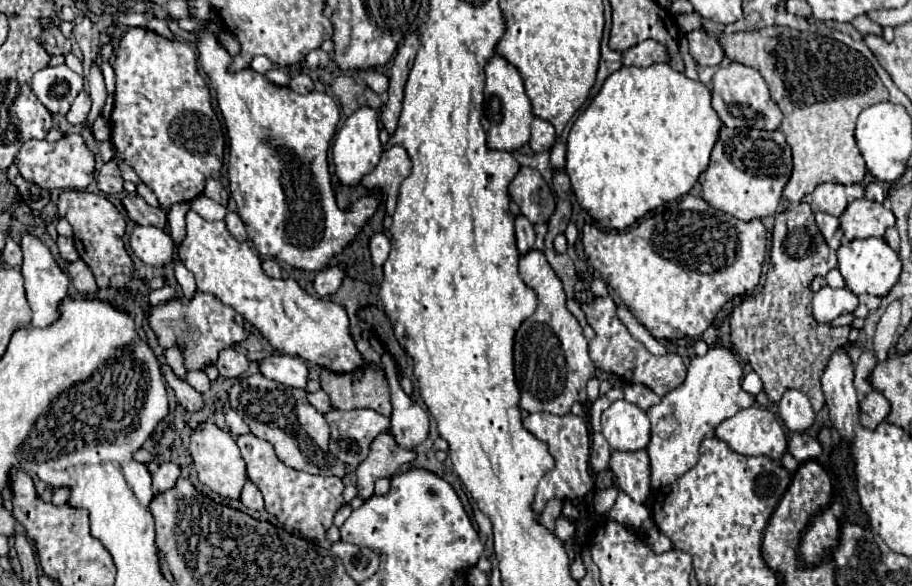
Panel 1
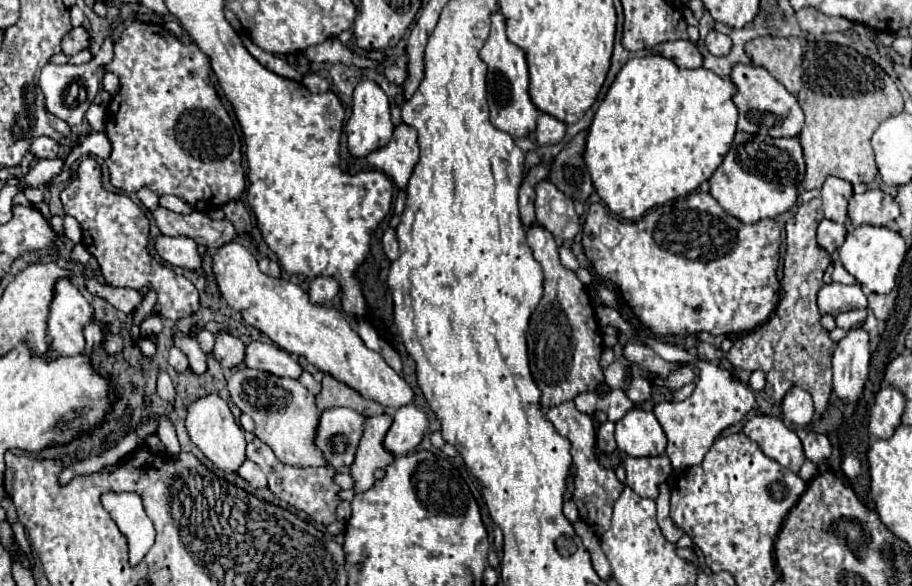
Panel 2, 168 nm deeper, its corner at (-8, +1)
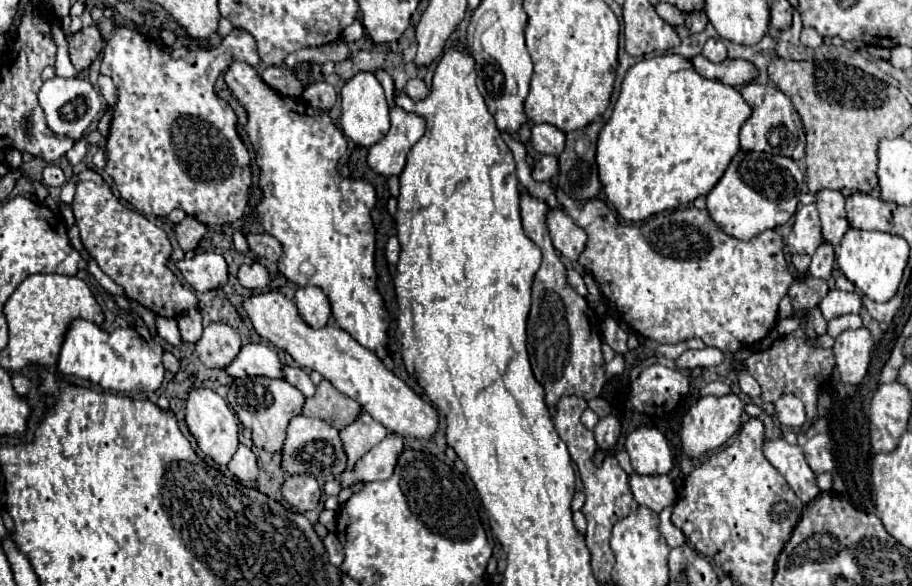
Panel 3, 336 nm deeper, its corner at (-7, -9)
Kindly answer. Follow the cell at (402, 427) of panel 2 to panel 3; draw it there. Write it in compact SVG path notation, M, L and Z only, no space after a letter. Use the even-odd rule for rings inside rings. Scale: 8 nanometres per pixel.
M388 434L380 444L376 444L370 452L366 452L352 470L346 468L340 474L340 486L350 488L356 482L368 484L376 480L388 480L394 472L402 448L404 448L404 440L396 434Z

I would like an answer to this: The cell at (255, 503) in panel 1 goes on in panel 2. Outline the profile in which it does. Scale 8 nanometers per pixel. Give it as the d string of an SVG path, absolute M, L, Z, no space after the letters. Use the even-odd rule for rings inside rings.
M245 460L245 464L239 468L237 474L239 474L243 480L247 480L255 490L267 488L267 478L265 478L265 474L263 474L261 468L259 468L255 462L251 462L251 460Z

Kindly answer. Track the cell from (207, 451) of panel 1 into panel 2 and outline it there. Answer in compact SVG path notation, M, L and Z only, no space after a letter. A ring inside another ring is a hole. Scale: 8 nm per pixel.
M209 394L205 398L199 398L187 408L187 432L191 436L191 442L209 458L219 470L225 472L237 472L241 464L247 460L245 456L245 438L243 430L235 424L233 414L227 406L227 402L219 394Z

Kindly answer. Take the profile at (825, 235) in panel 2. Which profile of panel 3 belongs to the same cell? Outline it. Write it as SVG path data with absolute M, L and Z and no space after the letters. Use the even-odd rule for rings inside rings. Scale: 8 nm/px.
M822 242L816 250L816 254L812 256L812 264L808 268L808 272L816 278L828 280L832 276L832 268L834 268L834 248L826 242Z

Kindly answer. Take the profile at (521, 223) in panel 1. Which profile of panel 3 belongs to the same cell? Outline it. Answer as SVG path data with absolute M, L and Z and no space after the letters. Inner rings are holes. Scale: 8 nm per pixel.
M542 156L536 162L536 166L532 170L532 176L538 182L548 182L556 176L556 172L558 172L558 158L556 156Z

